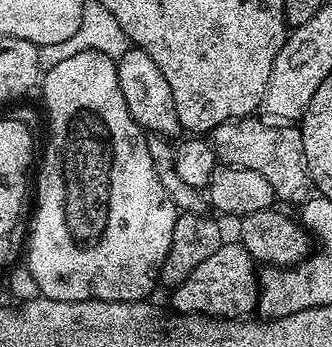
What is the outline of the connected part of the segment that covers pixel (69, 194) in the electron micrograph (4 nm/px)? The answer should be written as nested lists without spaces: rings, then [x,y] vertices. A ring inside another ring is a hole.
[[[76,50],[71,58],[65,62],[60,62],[57,66],[46,69],[41,76],[41,89],[43,88],[43,108],[47,111],[47,145],[42,145],[41,156],[43,152],[43,161],[38,161],[37,172],[39,168],[39,201],[35,204],[35,221],[31,224],[31,237],[27,240],[27,260],[25,267],[31,271],[33,278],[37,278],[37,286],[42,295],[48,296],[51,300],[60,300],[61,302],[81,302],[82,300],[147,300],[150,292],[157,288],[159,271],[165,262],[165,254],[169,254],[169,242],[173,242],[173,226],[177,209],[169,194],[165,194],[165,186],[157,182],[157,170],[153,170],[153,158],[149,158],[149,146],[147,145],[147,136],[139,123],[129,114],[129,106],[125,106],[125,94],[121,94],[121,82],[117,82],[117,70],[115,69],[116,61],[111,60],[101,52],[92,52],[88,50]]]

